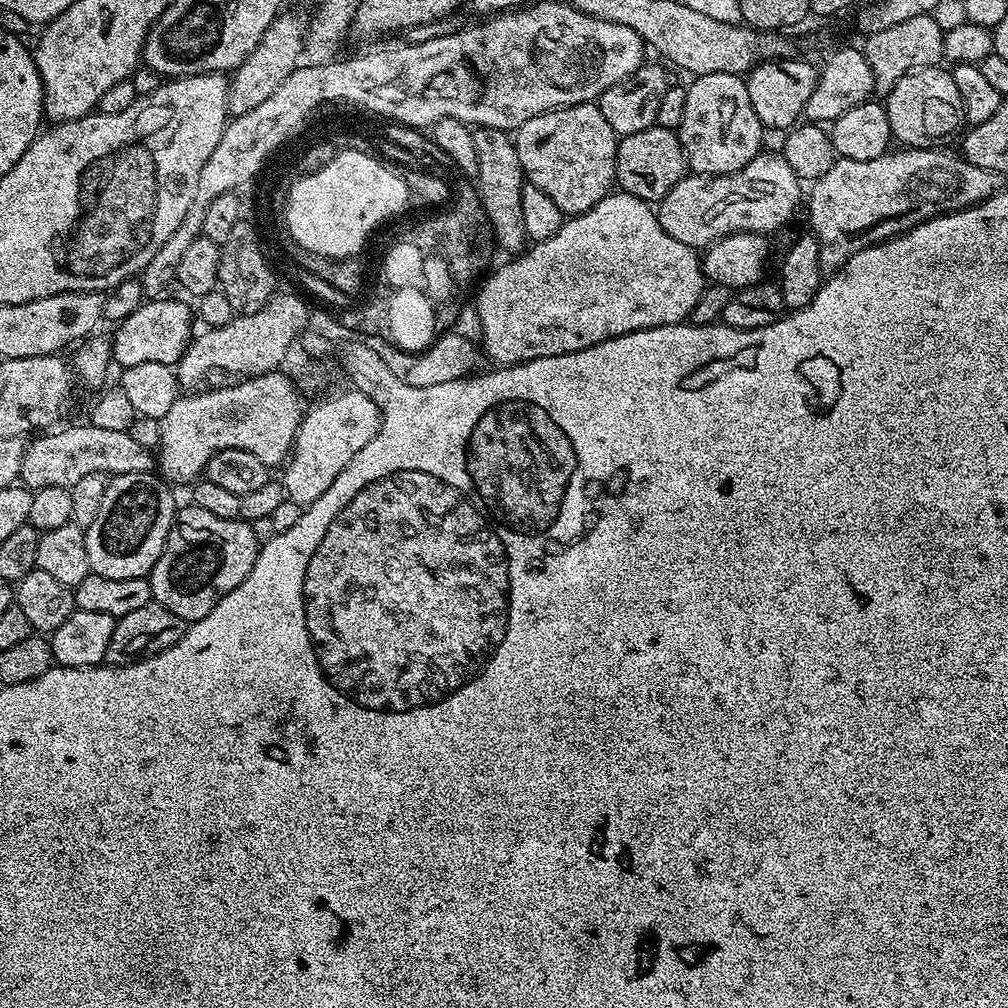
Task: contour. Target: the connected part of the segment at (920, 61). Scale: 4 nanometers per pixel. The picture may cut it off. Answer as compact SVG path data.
M925 14L910 18L907 22L898 22L898 26L890 26L890 30L878 30L878 34L867 37L863 41L862 51L873 70L875 91L887 94L907 72L914 72L917 68L937 67L945 59L944 36L945 32L938 26L938 22L934 22L932 15Z

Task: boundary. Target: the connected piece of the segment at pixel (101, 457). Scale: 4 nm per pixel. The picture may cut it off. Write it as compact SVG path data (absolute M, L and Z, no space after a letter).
M90 422L63 428L45 431L33 439L37 439L33 444L31 441L25 447L19 478L19 483L24 487L35 490L46 486L62 486L70 490L74 482L78 482L85 474L107 472L109 477L113 477L149 471L149 449L134 442L131 431L102 430Z

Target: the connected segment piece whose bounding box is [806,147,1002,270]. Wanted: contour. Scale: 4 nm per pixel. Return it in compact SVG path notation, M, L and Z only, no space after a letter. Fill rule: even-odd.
M901 147L896 151L900 152L889 150L870 162L837 158L834 166L830 166L830 170L822 174L822 178L811 181L812 193L809 196L807 193L806 208L808 204L808 220L812 223L810 232L818 242L821 269L843 269L844 263L854 254L875 244L881 244L883 240L891 240L893 236L901 236L914 226L936 216L945 216L981 204L1002 187L1002 177L996 172L982 170L982 166L974 166L959 151L940 152L944 150L939 147Z

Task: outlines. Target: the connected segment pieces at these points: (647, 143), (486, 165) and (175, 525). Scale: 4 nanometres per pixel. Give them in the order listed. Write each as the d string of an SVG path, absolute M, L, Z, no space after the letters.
M653 126L638 130L638 134L619 137L616 145L616 184L619 191L628 192L639 200L659 202L674 190L674 186L678 186L688 171L684 147L680 144L679 135L671 128Z
M477 127L472 134L474 154L478 154L478 174L474 184L479 191L480 202L484 207L487 227L508 254L525 251L528 235L526 222L522 216L522 190L525 186L522 162L518 162L515 139L503 128Z
M195 506L181 507L177 511L176 519L172 522L172 529L164 543L162 554L150 573L152 582L152 599L155 603L166 606L166 610L174 610L178 618L186 622L201 620L214 610L214 606L230 590L234 590L250 574L254 562L260 553L261 537L256 537L256 532L247 520L237 518L217 518L207 510Z

